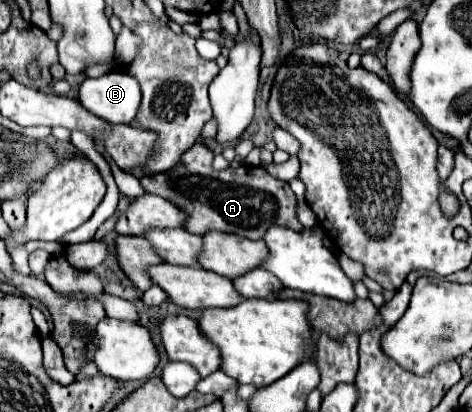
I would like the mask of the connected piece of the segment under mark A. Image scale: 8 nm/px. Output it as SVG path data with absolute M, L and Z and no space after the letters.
M194 145L182 155L180 165L168 173L158 173L154 177L144 177L140 183L146 193L160 195L174 203L188 215L186 231L194 235L206 235L210 231L236 233L246 239L262 239L262 235L272 227L288 227L302 231L304 227L296 219L296 195L286 181L274 179L262 167L242 165L238 169L214 171L212 151L206 145Z

